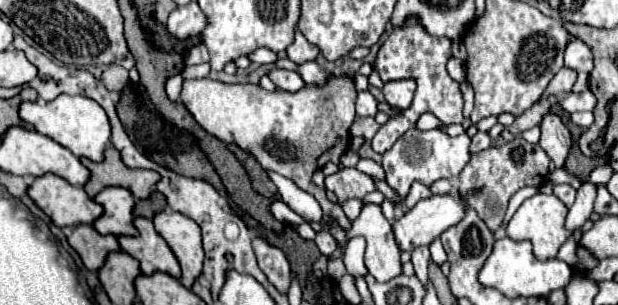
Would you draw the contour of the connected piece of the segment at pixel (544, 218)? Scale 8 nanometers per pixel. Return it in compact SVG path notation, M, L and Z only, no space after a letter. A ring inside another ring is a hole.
M537 192L517 208L517 212L507 224L507 236L511 240L529 240L533 244L533 254L539 260L551 260L557 256L559 248L569 238L569 230L565 228L565 216L567 216L567 206L555 194L547 196L543 192Z

